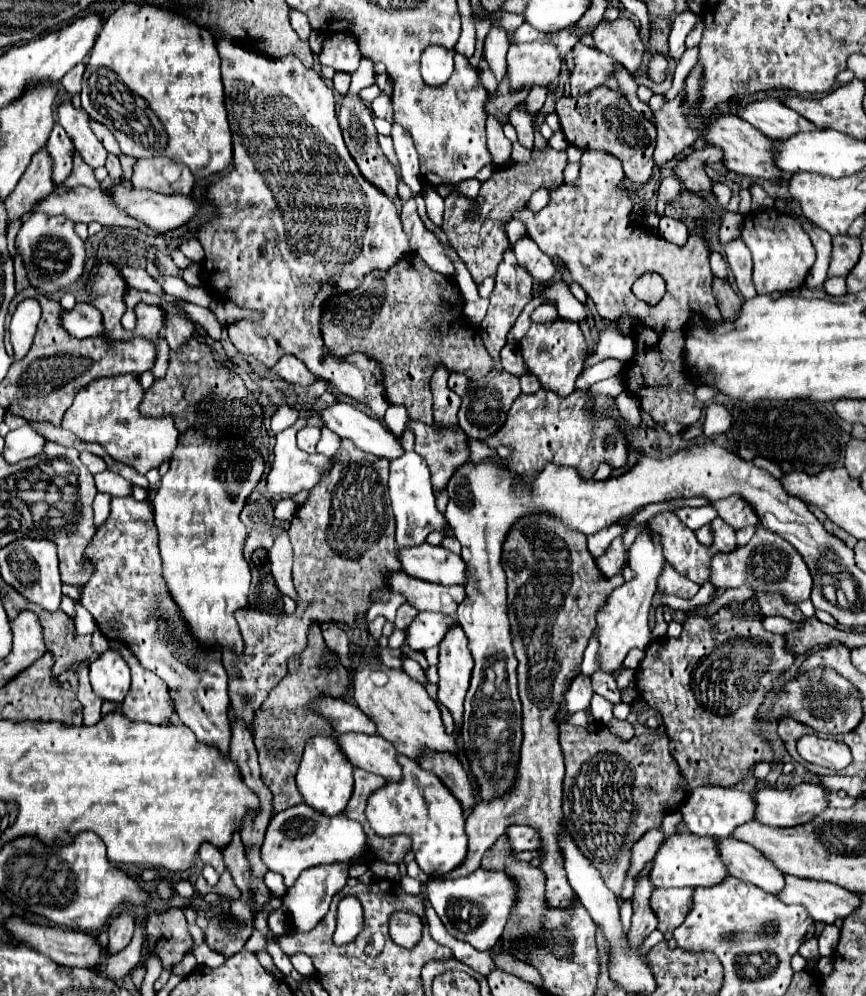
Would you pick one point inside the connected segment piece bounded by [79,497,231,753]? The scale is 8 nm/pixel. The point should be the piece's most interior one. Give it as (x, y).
(126, 595)

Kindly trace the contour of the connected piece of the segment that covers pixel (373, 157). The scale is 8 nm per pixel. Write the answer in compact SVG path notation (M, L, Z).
M345 95L341 109L337 113L337 119L339 119L339 127L343 133L345 145L347 145L349 153L353 155L353 161L357 163L361 175L365 179L369 179L369 183L375 183L377 187L381 187L381 191L385 191L385 195L389 195L389 199L395 199L397 197L397 173L379 147L371 109L361 101L359 95Z

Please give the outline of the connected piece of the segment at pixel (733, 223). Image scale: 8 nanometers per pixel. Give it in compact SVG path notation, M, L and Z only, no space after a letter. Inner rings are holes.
M727 213L727 215L723 215L723 223L721 223L721 229L719 229L721 243L729 243L729 241L733 241L733 239L739 237L741 219L743 219L743 215L739 215L739 213Z

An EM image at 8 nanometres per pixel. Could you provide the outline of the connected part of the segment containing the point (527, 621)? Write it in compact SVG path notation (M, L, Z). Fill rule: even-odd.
M525 515L521 521L513 523L513 527L509 529L509 535L505 537L505 543L503 543L503 555L501 555L501 565L503 565L503 571L507 575L507 611L509 611L509 625L511 625L511 635L513 635L513 651L515 651L515 659L519 661L517 665L517 681L519 681L519 695L521 695L521 703L523 703L523 743L521 743L521 763L517 767L517 783L513 783L513 791L509 791L509 795L505 795L505 799L493 799L493 803L477 803L471 811L471 815L467 817L467 823L465 823L465 829L467 829L467 837L469 837L469 853L467 853L467 859L461 867L457 867L453 873L447 873L443 875L443 879L449 879L449 877L465 877L469 873L473 873L479 865L481 865L481 857L483 853L499 839L499 835L505 831L505 827L513 825L513 823L521 823L521 825L529 825L529 827L535 827L539 833L541 833L541 839L545 841L543 845L543 865L541 869L545 871L547 875L547 903L549 907L559 907L559 909L565 909L569 911L571 909L571 903L573 903L573 889L565 877L565 869L563 869L563 859L561 859L561 851L557 847L557 837L559 837L559 829L561 829L561 821L563 821L563 811L561 811L561 783L563 783L563 773L565 773L565 767L563 767L563 753L561 753L561 747L559 747L559 705L561 705L561 699L563 699L563 693L565 689L569 687L571 679L577 675L579 667L581 667L581 659L583 659L583 651L593 635L593 625L595 625L595 613L603 607L605 603L605 597L611 593L611 589L619 587L625 583L623 575L617 573L613 575L611 579L603 577L603 573L599 571L595 559L591 557L591 553L587 551L587 543L583 543L575 533L579 531L573 531L571 527L565 527L563 523L557 523L557 519L549 517L549 515Z

